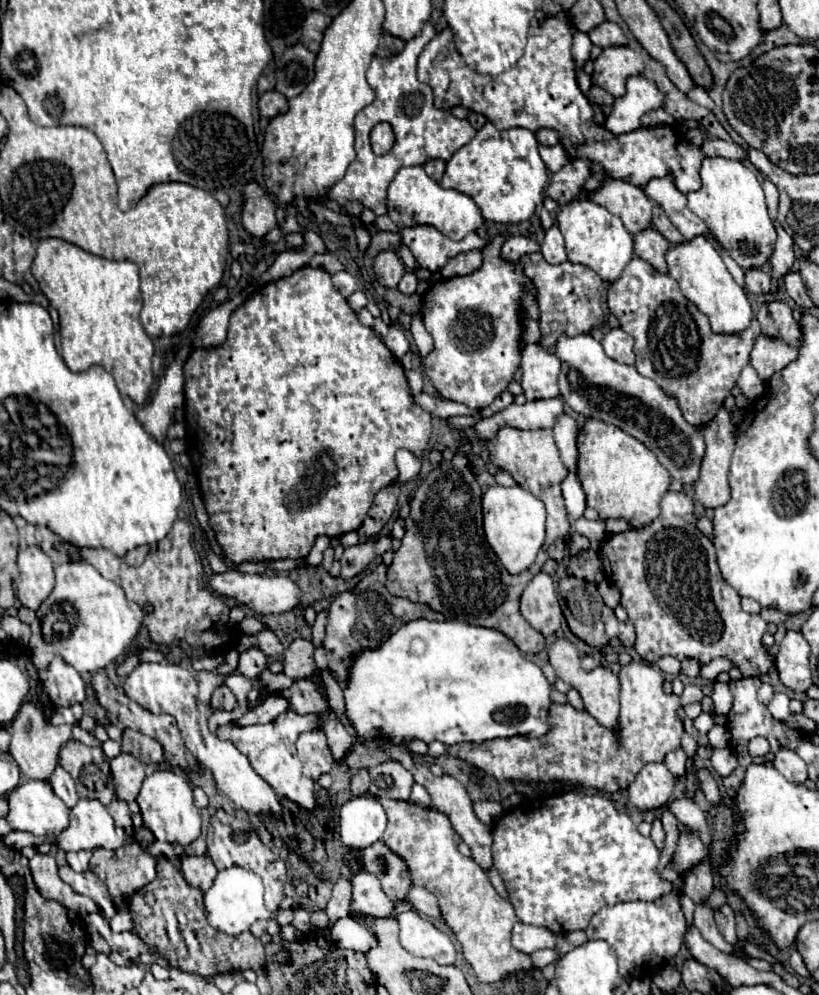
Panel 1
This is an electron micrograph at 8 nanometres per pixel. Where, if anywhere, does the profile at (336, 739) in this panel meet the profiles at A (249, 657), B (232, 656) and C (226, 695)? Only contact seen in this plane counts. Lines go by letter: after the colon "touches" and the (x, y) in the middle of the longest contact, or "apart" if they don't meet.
A: apart
B: apart
C: apart

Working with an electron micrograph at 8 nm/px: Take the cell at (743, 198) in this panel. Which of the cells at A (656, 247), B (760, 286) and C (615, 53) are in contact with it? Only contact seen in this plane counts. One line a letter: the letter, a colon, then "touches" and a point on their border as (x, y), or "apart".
A: apart
B: touches (753, 267)
C: apart

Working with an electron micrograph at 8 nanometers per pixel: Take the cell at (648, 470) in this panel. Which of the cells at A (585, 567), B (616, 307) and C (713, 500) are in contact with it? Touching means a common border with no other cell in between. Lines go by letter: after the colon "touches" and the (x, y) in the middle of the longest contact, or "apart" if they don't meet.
A: apart
B: apart
C: apart

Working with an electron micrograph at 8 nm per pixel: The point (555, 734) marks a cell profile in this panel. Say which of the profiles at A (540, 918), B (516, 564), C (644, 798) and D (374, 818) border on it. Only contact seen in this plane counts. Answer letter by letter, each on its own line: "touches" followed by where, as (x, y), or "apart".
A: touches (592, 791)
B: apart
C: touches (640, 771)
D: apart

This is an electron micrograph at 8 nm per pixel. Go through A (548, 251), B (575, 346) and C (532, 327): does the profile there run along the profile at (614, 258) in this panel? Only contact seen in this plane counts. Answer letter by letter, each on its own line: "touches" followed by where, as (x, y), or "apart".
A: touches (563, 240)
B: apart
C: apart

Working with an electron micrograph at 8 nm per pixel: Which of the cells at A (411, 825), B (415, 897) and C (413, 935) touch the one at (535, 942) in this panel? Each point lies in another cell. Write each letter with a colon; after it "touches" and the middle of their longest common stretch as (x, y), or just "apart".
A: touches (518, 950)
B: apart
C: apart

